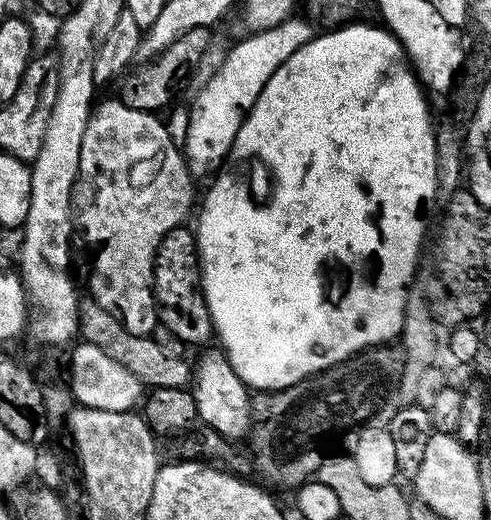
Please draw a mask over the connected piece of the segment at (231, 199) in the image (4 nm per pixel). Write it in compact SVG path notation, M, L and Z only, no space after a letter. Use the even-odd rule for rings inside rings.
M350 24L340 28L330 29L328 32L318 33L310 38L307 44L303 44L291 55L291 57L277 69L267 80L263 92L259 92L259 100L249 109L245 115L243 124L235 136L235 140L229 149L228 161L216 171L213 183L209 186L209 191L205 194L205 203L201 206L201 215L197 218L195 233L197 236L197 249L201 255L201 287L205 289L205 302L209 306L209 315L213 317L213 328L220 345L225 354L231 360L237 375L245 381L246 386L256 388L258 391L266 390L286 390L289 386L296 386L305 378L311 378L315 374L320 374L327 370L332 370L360 355L370 348L381 348L384 342L389 342L398 337L401 327L405 324L405 304L407 301L407 291L410 289L409 281L413 278L413 269L417 266L417 253L421 250L421 237L425 234L425 222L421 219L421 213L425 210L425 205L432 203L436 196L436 140L434 138L434 123L429 123L429 106L425 103L427 99L426 91L420 82L417 81L416 74L413 73L401 43L389 33L388 29L377 26L365 26L369 24Z

